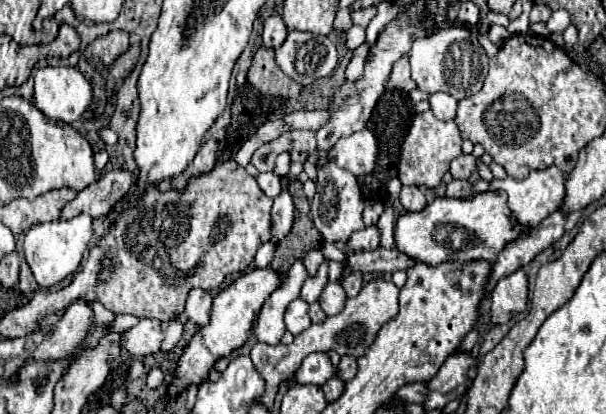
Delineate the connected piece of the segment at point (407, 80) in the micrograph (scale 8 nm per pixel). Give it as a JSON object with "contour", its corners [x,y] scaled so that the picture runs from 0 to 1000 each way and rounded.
{"contour":[[[665,133],[658,147],[652,147],[642,196],[649,200],[649,210],[655,210],[662,220],[678,220],[678,215],[688,210],[685,196],[678,191],[678,181],[675,181],[675,138],[672,133]]]}

